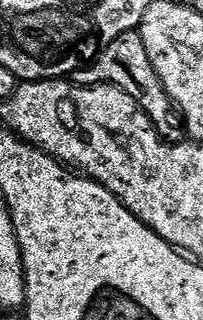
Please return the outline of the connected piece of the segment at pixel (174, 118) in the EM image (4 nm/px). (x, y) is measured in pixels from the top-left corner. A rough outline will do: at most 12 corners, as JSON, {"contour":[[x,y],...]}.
{"contour":[[138,30],[75,71],[76,86],[133,96],[162,142],[187,138]]}

